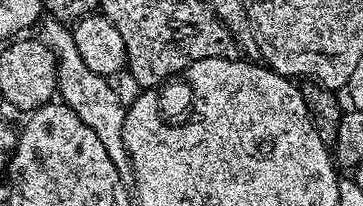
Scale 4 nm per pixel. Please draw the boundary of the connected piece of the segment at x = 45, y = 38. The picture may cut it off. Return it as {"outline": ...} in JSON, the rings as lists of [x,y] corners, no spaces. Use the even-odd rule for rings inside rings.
{"outline":[[[53,19],[43,20],[38,31],[38,37],[56,56],[59,98],[67,103],[68,108],[74,113],[78,113],[78,117],[82,121],[86,121],[86,125],[90,125],[94,129],[94,133],[98,133],[102,145],[106,145],[106,153],[110,153],[110,159],[114,161],[122,181],[129,189],[134,188],[134,169],[130,165],[130,157],[126,153],[126,145],[124,144],[124,113],[126,107],[123,102],[120,104],[115,89],[110,85],[112,83],[98,73],[91,72],[83,64],[77,46],[74,44],[72,32],[65,24]]]}

